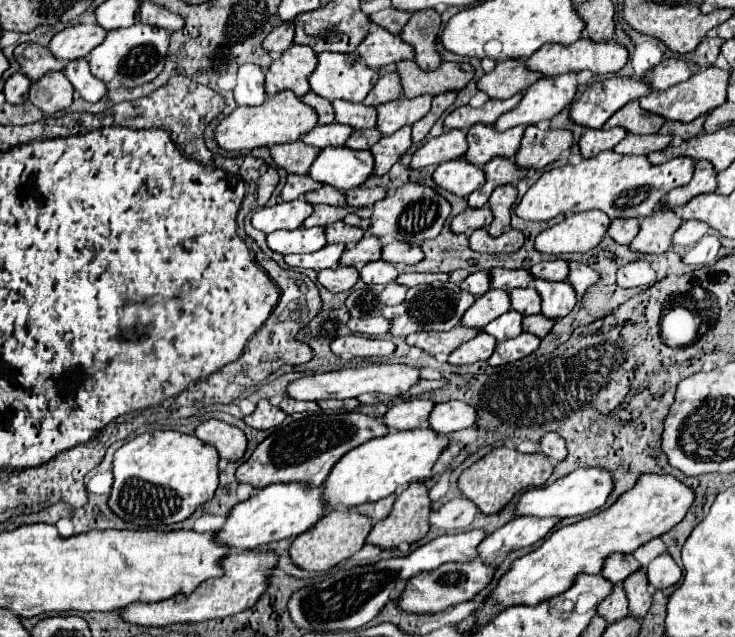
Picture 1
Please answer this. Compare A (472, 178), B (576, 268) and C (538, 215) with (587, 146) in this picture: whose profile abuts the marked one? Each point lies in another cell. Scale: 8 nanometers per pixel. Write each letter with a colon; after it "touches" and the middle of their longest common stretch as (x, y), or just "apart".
A: apart
B: apart
C: touches (598, 153)

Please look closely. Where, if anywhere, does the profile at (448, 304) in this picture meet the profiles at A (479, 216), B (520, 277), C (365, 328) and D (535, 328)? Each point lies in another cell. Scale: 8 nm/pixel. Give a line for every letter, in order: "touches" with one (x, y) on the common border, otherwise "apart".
A: apart
B: apart
C: touches (388, 321)
D: apart

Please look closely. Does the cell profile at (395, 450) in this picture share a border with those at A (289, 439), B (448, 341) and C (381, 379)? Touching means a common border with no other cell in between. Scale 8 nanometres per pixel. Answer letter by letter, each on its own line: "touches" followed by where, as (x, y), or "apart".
A: touches (350, 450)
B: apart
C: apart

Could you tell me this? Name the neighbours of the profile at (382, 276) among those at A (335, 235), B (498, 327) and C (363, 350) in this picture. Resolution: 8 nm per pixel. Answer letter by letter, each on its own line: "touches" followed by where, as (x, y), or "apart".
A: apart
B: apart
C: apart

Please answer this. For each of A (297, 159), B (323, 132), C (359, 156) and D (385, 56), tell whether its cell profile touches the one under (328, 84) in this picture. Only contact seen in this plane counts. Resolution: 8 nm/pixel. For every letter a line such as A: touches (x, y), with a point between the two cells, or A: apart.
A: apart
B: apart
C: apart
D: touches (364, 62)

